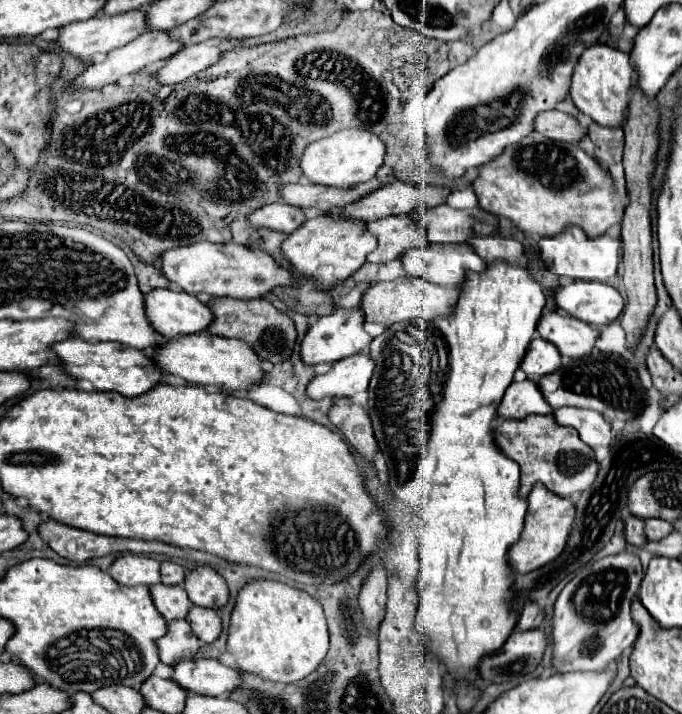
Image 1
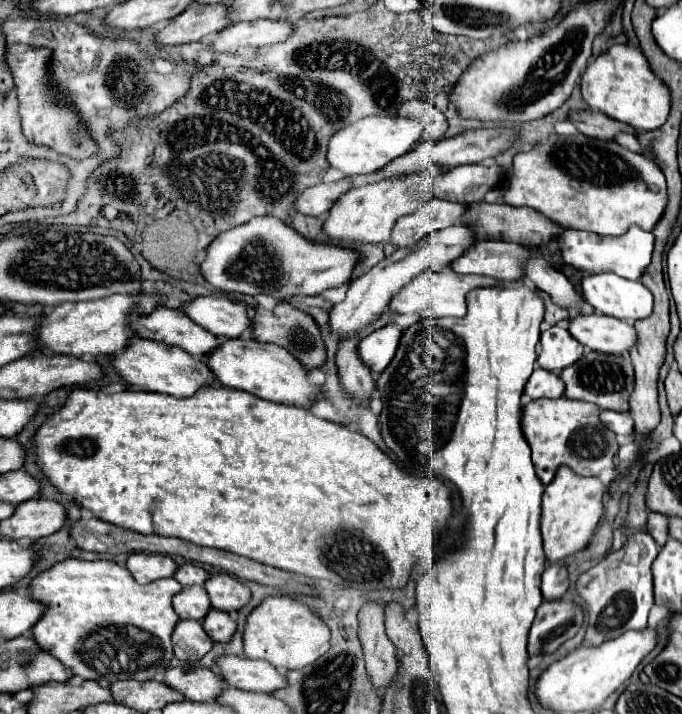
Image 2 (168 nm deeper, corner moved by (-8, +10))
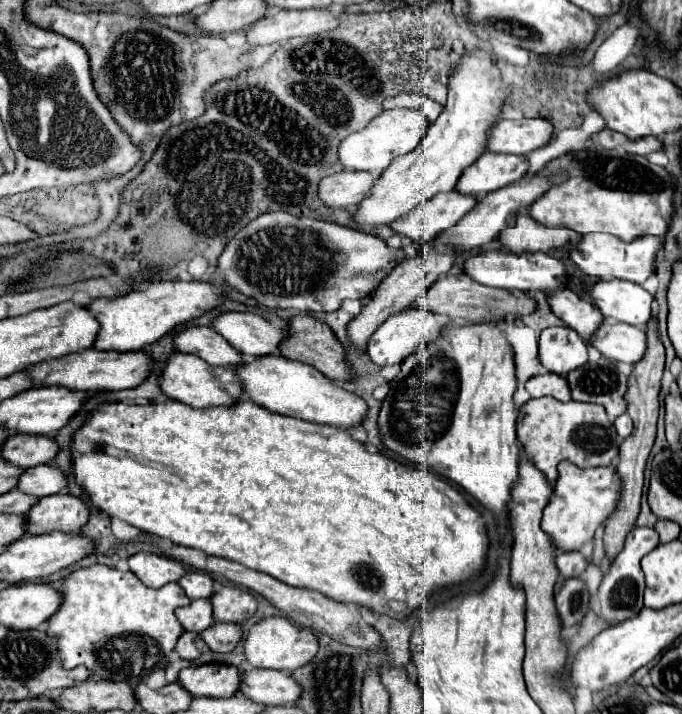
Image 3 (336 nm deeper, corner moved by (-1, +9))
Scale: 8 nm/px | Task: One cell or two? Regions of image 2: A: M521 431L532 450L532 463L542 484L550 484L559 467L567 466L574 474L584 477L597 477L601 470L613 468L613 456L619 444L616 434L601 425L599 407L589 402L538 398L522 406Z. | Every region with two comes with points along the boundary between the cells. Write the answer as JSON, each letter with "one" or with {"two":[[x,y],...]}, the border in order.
{"A":"one"}

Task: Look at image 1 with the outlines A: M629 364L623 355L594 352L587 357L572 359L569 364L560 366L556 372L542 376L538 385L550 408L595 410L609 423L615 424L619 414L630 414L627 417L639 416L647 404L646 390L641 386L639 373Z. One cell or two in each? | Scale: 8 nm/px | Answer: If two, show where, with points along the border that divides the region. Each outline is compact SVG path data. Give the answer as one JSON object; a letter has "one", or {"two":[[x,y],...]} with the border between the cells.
{"A":"one"}

